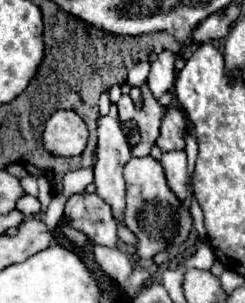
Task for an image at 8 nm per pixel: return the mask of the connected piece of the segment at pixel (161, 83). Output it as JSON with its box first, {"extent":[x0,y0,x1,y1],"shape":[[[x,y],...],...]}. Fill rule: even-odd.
{"extent":[147,52,175,100],"shape":[[[161,52],[157,60],[151,64],[151,74],[147,80],[147,86],[153,94],[155,100],[159,100],[165,92],[169,92],[175,84],[175,66],[173,66],[173,54],[171,52]]]}

